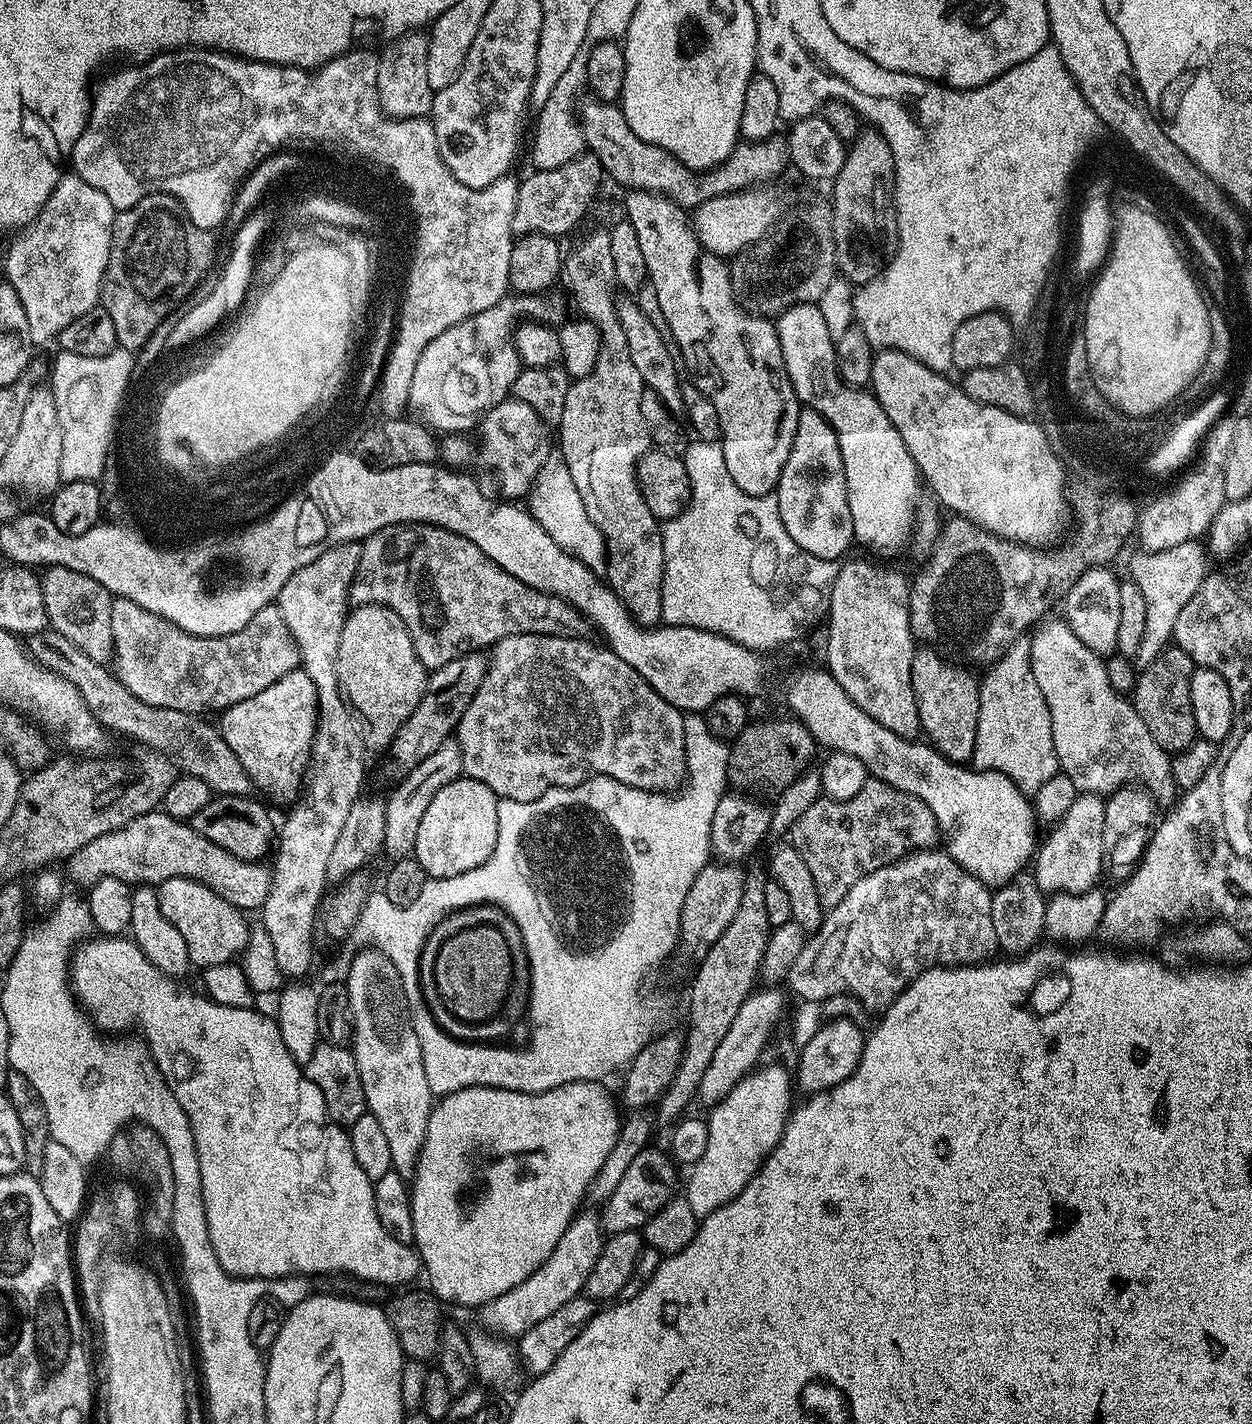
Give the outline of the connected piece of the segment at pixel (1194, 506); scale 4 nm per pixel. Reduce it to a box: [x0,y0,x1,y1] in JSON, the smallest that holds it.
[1138,478,1225,552]

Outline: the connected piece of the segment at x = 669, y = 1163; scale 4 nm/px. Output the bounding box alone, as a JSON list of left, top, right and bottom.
[599,1146,677,1236]

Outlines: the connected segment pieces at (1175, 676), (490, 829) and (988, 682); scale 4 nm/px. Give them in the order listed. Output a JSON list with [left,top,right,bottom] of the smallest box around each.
[[1132,644,1197,753],[414,775,498,878],[971,644,1060,790]]

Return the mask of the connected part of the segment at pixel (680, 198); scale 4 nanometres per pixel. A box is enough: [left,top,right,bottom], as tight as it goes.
[578,98,790,210]

